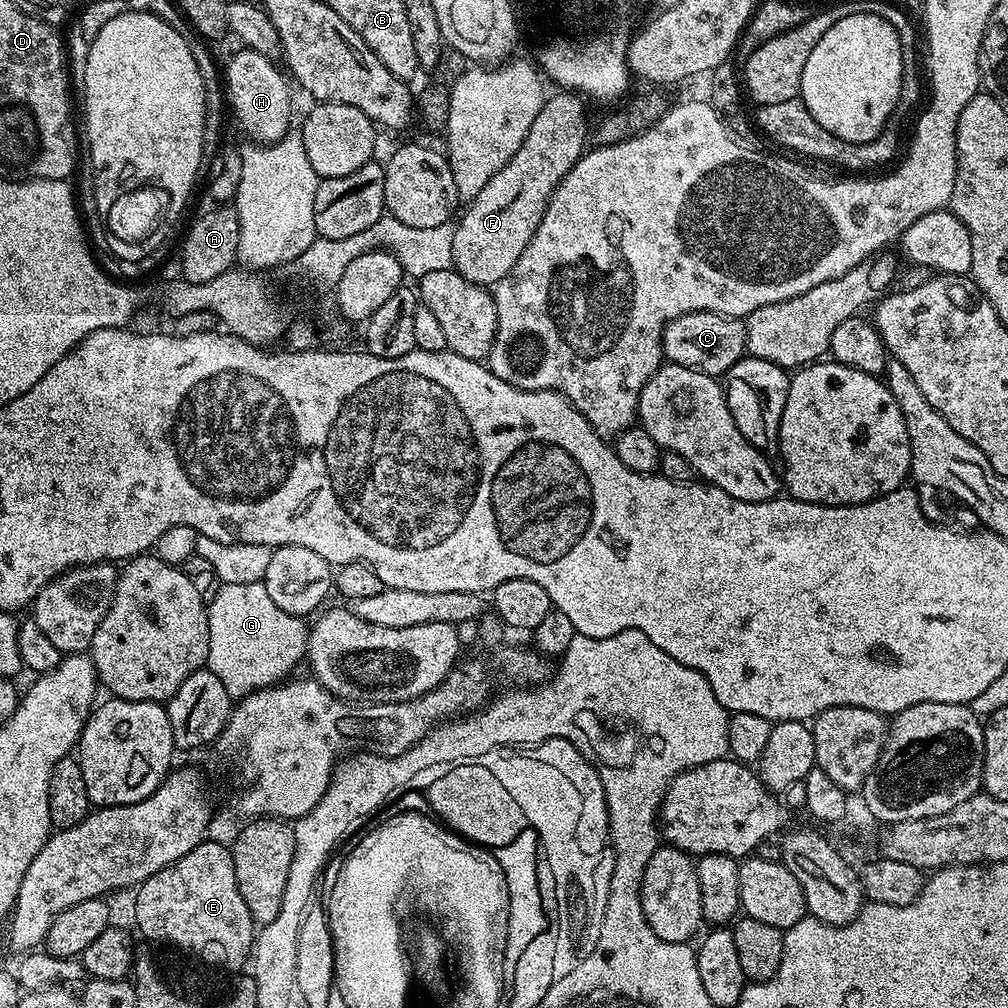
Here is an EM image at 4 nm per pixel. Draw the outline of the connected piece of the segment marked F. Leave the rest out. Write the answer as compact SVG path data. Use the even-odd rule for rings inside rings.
M574 91L556 93L557 96L549 95L545 99L538 118L530 126L530 134L526 134L514 158L482 186L480 193L465 207L468 209L464 217L463 212L459 217L452 267L459 276L474 284L495 286L514 270L514 262L522 258L522 250L526 250L530 238L534 238L534 230L538 230L538 222L542 222L542 214L546 214L548 199L586 151L584 139L590 136L590 126L588 130L585 101Z

